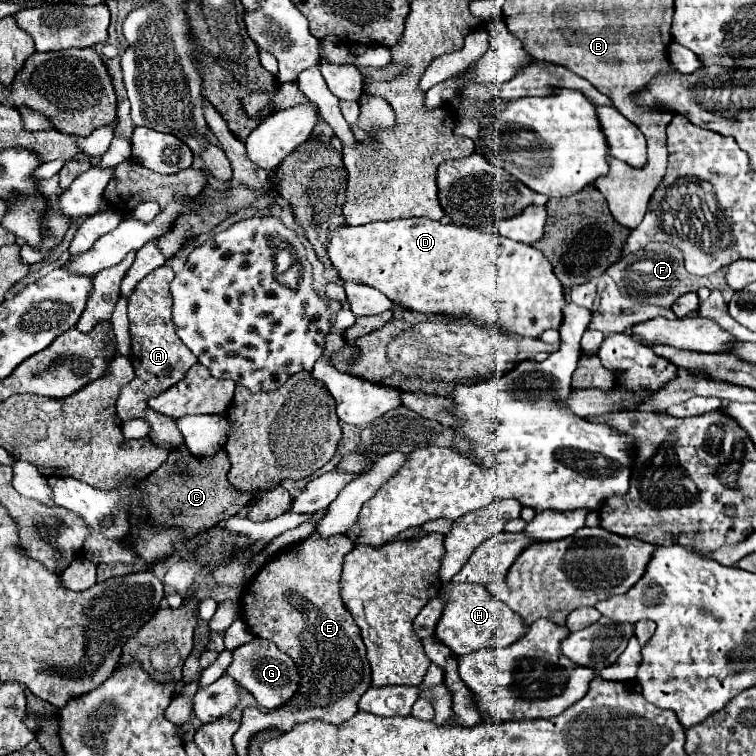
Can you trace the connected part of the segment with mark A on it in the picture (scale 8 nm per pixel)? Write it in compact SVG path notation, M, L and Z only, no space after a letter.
M163 265L151 271L145 279L141 279L129 297L129 333L131 333L131 345L133 345L129 359L135 367L135 379L121 389L121 395L117 399L119 419L121 421L129 421L129 419L147 421L151 427L149 439L153 441L153 445L163 447L167 451L173 451L175 447L183 445L181 433L173 417L155 413L153 409L149 409L147 401L151 397L161 395L175 383L179 383L185 377L187 369L197 363L197 357L177 337L175 325L171 321L171 305L173 305L171 291L169 291L171 281L173 281L173 269L169 265Z

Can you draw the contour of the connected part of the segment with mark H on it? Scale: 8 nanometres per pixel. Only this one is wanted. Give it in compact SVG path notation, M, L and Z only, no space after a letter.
M447 583L443 585L447 595L443 615L437 621L435 637L447 645L455 655L467 655L483 647L505 647L519 641L527 633L527 623L501 599L493 599L485 585L473 583Z

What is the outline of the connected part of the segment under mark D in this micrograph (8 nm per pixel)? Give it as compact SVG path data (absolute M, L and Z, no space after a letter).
M425 217L369 223L361 227L341 227L333 233L329 243L329 259L343 281L355 279L375 287L391 301L401 303L407 309L419 313L469 315L477 323L517 333L521 337L541 337L545 329L559 329L561 309L567 303L551 263L535 247L469 227L443 225Z

